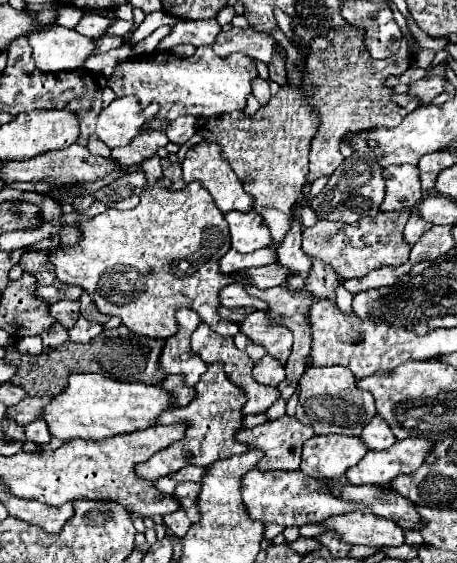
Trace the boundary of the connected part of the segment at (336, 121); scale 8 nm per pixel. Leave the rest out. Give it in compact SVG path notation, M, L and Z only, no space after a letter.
M349 24L345 30L331 30L325 38L315 38L309 44L309 52L305 56L305 84L301 90L311 110L315 110L321 118L321 126L311 140L307 174L309 184L319 176L331 176L343 162L339 144L347 132L367 130L373 126L399 126L407 110L391 100L393 90L385 88L383 84L387 76L403 74L411 66L413 58L413 52L403 42L399 52L391 58L373 60L363 46L361 30Z

